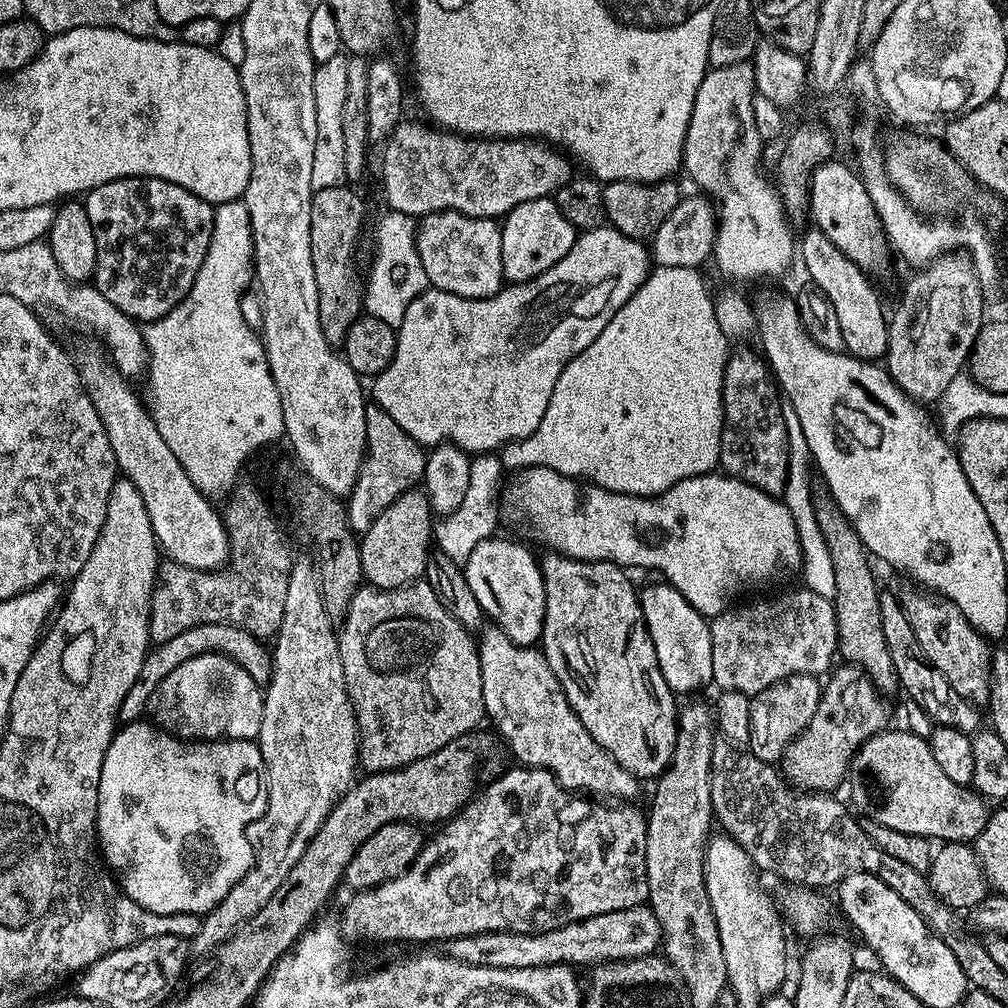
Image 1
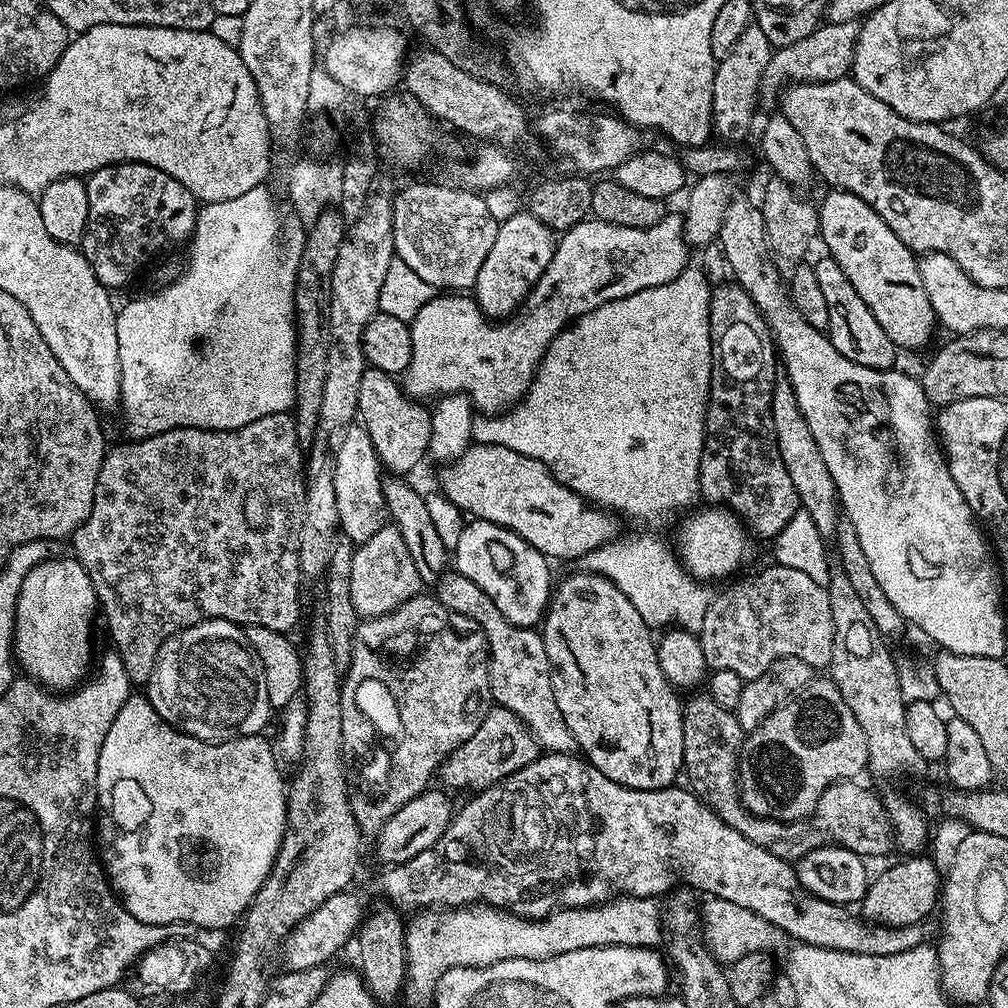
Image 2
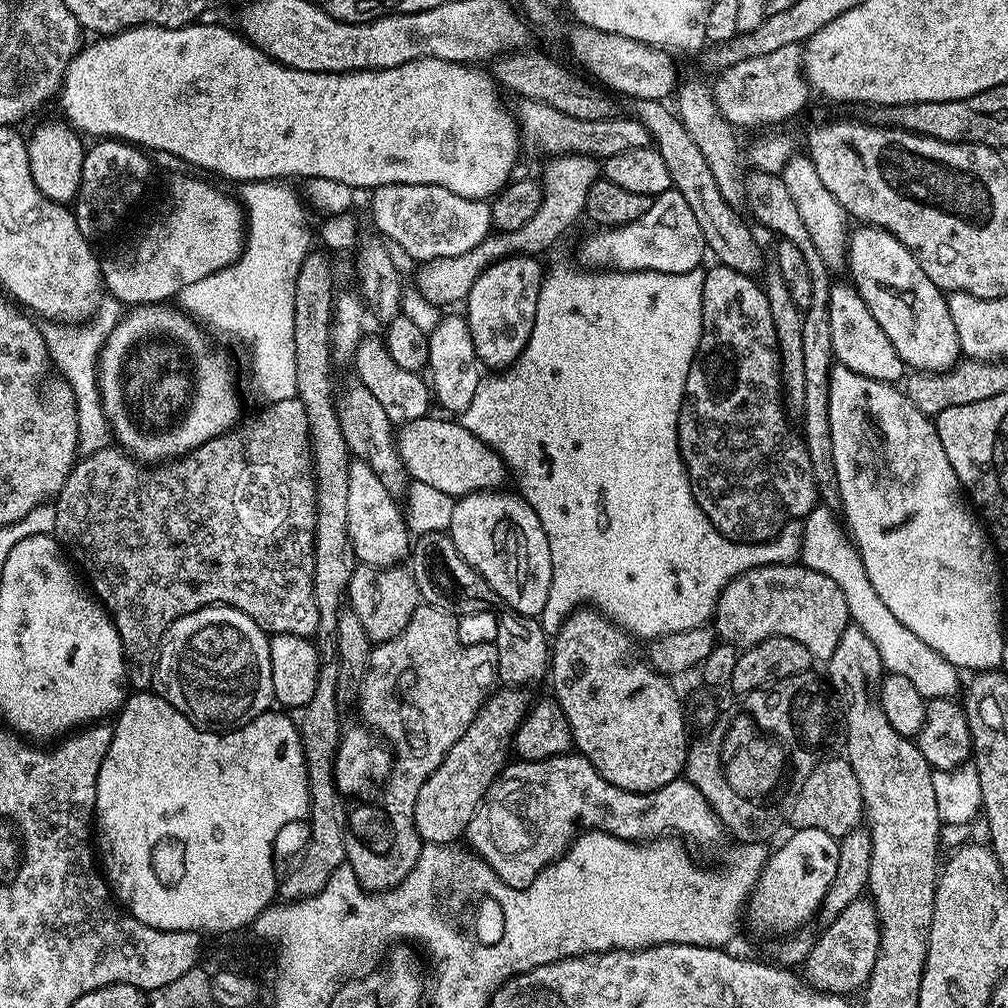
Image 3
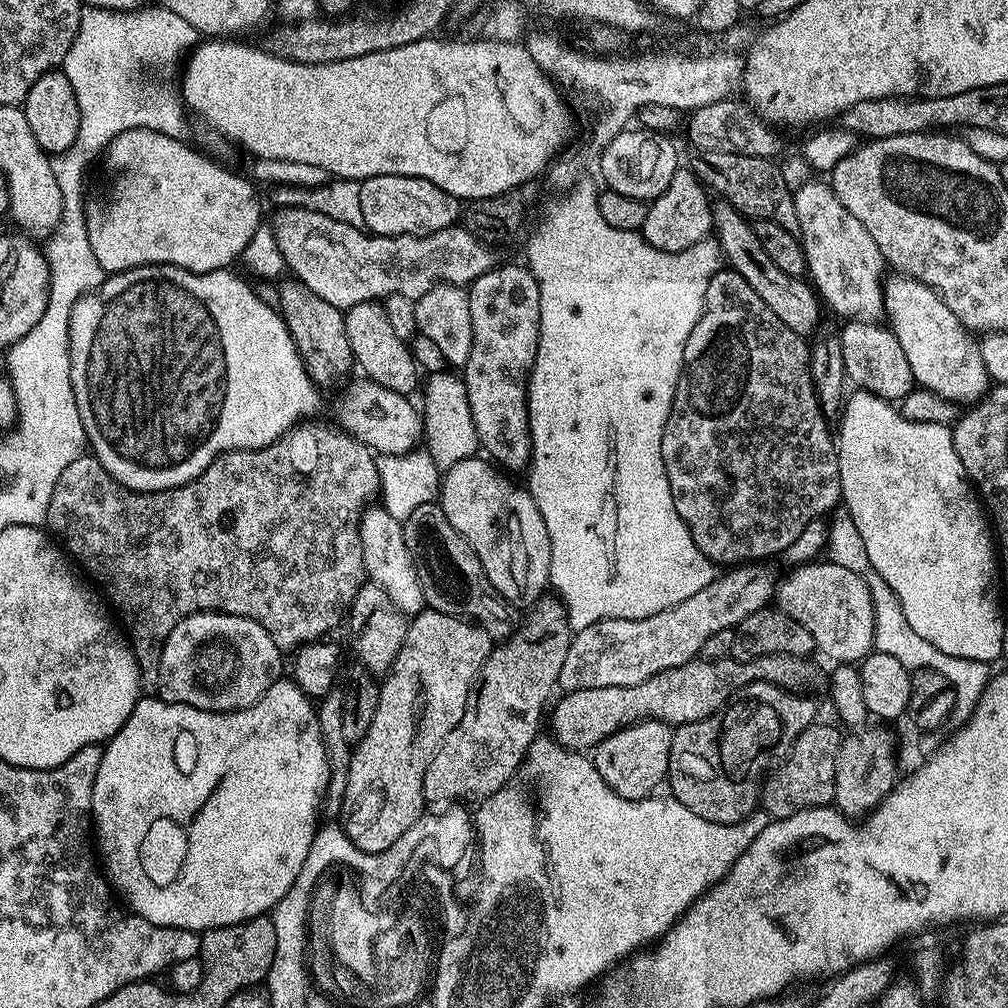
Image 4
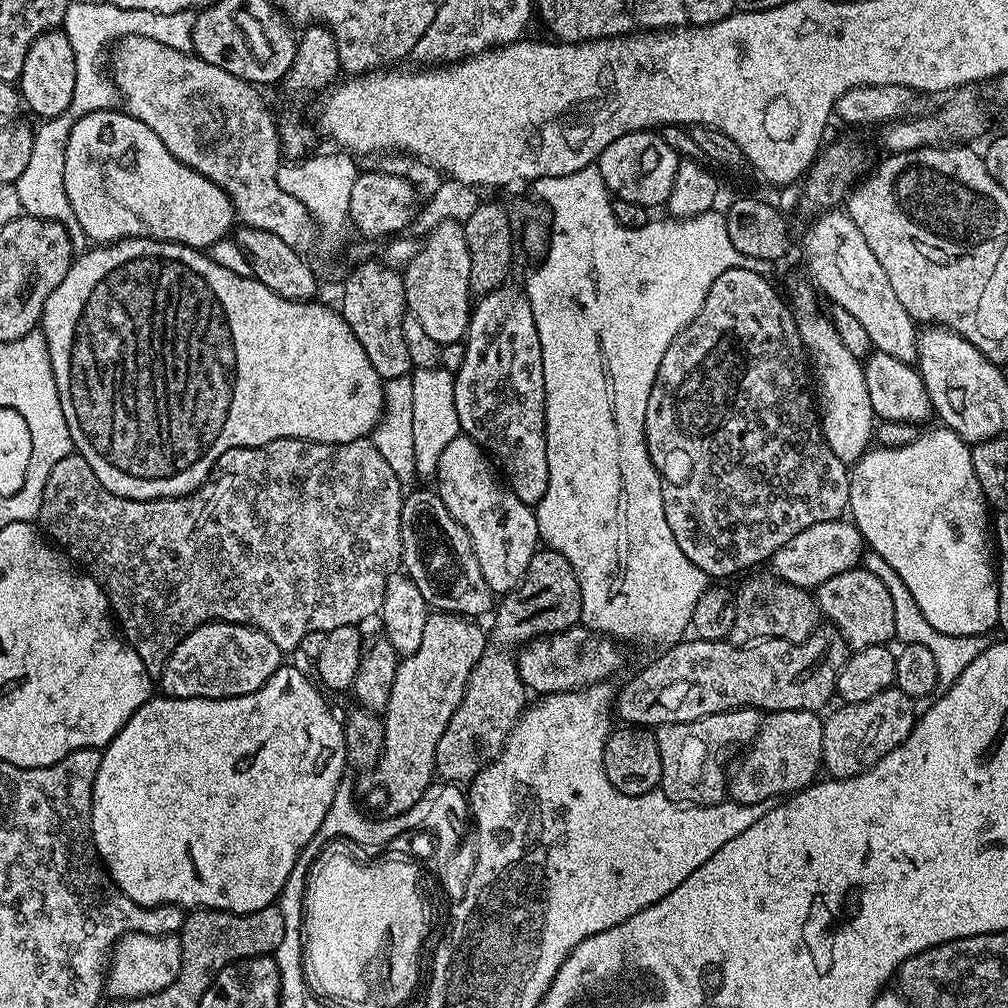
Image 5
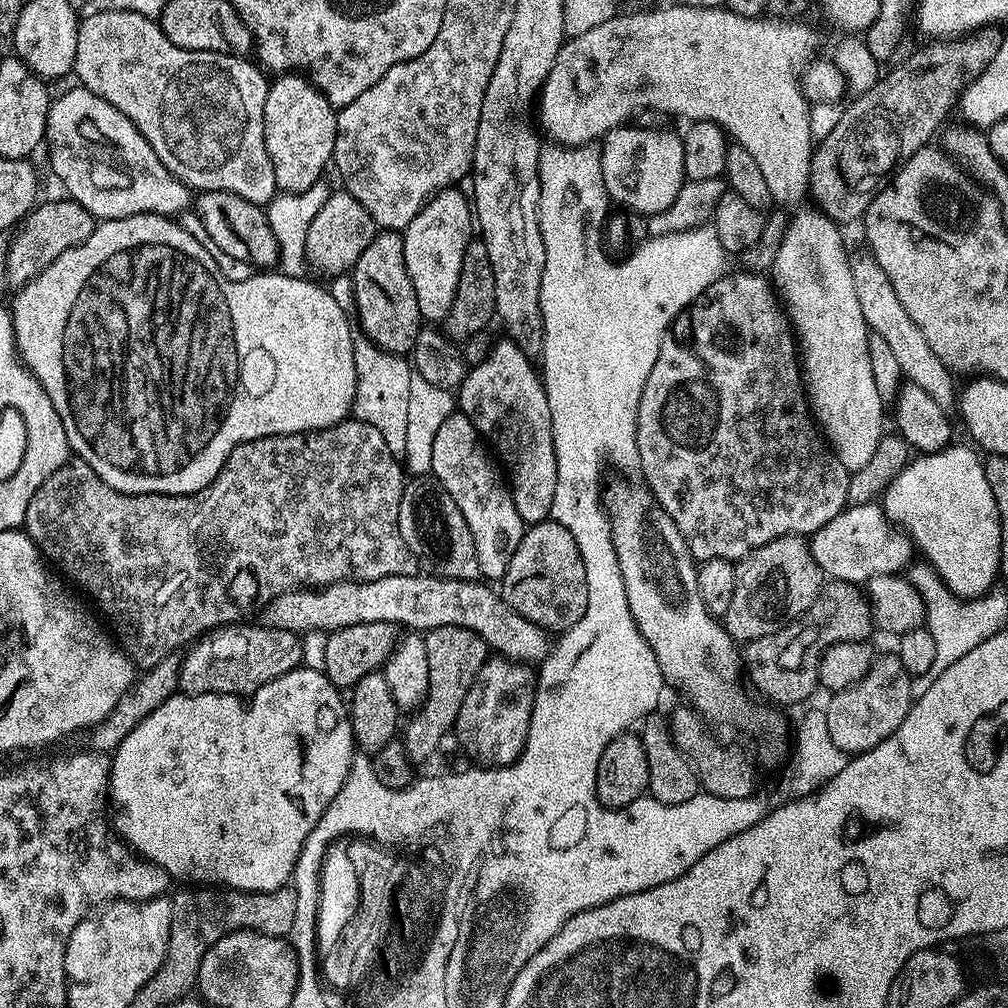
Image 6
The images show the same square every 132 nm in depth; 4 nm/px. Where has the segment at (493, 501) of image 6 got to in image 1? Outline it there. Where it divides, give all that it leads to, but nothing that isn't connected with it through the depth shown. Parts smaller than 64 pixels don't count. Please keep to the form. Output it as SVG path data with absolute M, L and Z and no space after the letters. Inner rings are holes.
M483 540L474 546L474 554L470 554L462 571L485 617L495 627L502 629L506 638L515 644L532 646L543 637L546 590L537 557L532 557L528 549L512 540Z

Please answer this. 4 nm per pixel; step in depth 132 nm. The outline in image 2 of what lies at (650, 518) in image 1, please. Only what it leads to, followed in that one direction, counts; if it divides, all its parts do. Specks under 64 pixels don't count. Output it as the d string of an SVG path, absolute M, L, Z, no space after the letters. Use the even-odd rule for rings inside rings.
M473 443L472 447L466 449L458 459L445 463L441 468L444 469L440 472L439 491L446 498L450 498L450 502L454 502L454 506L458 506L461 512L472 520L494 522L518 534L526 542L530 542L534 550L553 561L579 561L586 554L598 550L603 544L611 544L621 535L621 521L613 513L589 504L574 490L558 482L558 478L554 478L552 471L542 466L542 462L526 458L526 454L518 454L518 450L510 450L506 446ZM704 506L701 512L692 510L680 524L676 532L674 548L680 557L681 564L690 575L701 582L720 580L740 568L744 555L748 552L750 533L743 520L735 512L723 506Z

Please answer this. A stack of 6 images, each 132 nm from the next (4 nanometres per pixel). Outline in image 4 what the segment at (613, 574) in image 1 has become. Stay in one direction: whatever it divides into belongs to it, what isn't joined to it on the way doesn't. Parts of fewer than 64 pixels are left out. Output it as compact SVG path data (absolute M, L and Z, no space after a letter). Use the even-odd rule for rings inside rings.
M639 720L636 724L625 724L596 745L594 763L598 774L602 774L604 781L622 798L645 800L659 789L656 788L659 784L665 783L672 733L673 729L660 720Z

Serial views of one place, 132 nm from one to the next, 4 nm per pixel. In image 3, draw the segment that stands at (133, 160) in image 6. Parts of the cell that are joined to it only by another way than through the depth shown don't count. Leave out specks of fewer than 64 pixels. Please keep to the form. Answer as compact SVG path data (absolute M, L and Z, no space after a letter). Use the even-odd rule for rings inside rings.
M192 176L178 177L172 184L172 217L157 222L156 240L138 241L136 260L132 256L120 256L117 260L103 261L102 284L107 295L124 306L163 304L171 301L171 296L179 297L191 283L235 263L245 248L246 217L241 205L231 198L204 180L195 180Z

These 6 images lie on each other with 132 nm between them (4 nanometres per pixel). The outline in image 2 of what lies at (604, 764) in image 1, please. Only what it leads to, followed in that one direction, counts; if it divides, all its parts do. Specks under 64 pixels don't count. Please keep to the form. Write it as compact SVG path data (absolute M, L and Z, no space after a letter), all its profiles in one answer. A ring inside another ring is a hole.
M449 570L442 573L434 585L434 595L453 617L473 620L476 623L473 625L478 626L488 640L488 684L492 687L491 699L499 707L514 713L528 727L545 753L575 753L577 746L574 734L570 734L570 726L566 726L562 710L558 710L558 702L554 702L552 667L546 658L543 635L536 628L519 628L517 624L511 624L502 610L494 606L490 594L486 594L479 586L474 586L474 582L470 582L470 578L466 578L461 572Z

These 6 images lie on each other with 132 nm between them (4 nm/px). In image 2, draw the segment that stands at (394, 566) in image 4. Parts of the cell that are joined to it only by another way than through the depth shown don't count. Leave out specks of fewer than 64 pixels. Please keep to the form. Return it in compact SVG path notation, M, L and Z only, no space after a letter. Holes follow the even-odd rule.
M363 426L344 431L334 462L334 494L338 498L339 531L345 541L358 546L374 538L374 534L389 523L386 498L382 494L382 465L370 442L370 434Z

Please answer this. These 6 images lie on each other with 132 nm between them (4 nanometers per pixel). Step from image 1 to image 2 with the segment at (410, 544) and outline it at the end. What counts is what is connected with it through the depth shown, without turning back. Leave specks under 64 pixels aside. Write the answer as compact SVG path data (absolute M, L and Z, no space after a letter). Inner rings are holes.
M385 526L382 530L378 530L378 534L374 534L374 538L362 542L353 551L350 562L350 599L354 602L354 610L364 620L373 620L376 616L390 614L398 610L402 602L410 602L410 598L421 595L421 592L422 585L418 578L418 569L410 558L410 550L406 546L405 539L396 527Z

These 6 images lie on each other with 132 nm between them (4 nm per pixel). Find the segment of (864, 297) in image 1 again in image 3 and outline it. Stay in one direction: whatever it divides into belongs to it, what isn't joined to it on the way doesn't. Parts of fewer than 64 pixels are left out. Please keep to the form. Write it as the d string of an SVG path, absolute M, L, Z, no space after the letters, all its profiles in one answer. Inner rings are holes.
M833 283L828 309L830 338L834 342L832 354L843 367L883 384L903 381L906 375L904 359L898 354L898 350L894 350L894 342L890 342L886 334L882 334L882 326L878 326L878 322L874 322L874 314L870 314L870 306L862 302L858 290L851 283Z

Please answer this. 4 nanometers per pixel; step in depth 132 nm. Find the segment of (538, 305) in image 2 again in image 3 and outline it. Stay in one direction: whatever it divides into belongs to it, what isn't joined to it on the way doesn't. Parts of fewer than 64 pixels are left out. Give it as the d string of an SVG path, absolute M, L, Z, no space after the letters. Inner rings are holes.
M669 190L652 197L650 210L646 210L646 214L642 214L642 218L638 218L638 222L630 222L621 228L596 230L596 233L581 246L580 256L584 260L583 267L588 270L686 274L690 270L701 267L700 248L702 250L700 230L689 203L686 202L682 194L675 190Z

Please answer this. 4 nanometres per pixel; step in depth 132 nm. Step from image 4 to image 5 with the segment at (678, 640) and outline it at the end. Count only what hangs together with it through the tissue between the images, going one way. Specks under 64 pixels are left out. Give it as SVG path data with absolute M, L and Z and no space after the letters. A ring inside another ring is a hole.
M851 519L814 522L814 526L806 526L802 534L794 534L794 538L786 542L786 546L782 546L772 555L770 567L771 571L787 584L815 590L822 582L834 578L834 574L842 574L857 567L865 551L864 536ZM577 626L555 632L552 636L539 636L536 640L529 640L515 653L516 669L520 681L532 694L547 694L549 692L579 692L581 688L588 688L591 684L607 681L620 668L621 645L615 639L609 638L591 628Z

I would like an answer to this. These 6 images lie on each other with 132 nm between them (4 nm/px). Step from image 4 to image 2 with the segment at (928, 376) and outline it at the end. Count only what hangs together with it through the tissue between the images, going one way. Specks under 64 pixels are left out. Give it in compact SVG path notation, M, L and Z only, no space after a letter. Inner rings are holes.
M828 190L824 201L819 201L818 211L818 236L828 247L827 255L842 266L846 278L850 278L850 286L858 290L858 298L870 306L870 314L886 330L886 338L900 350L926 347L932 340L932 331L937 331L938 321L926 296L926 286L922 286L920 266L912 249L878 218L874 209L854 194Z

